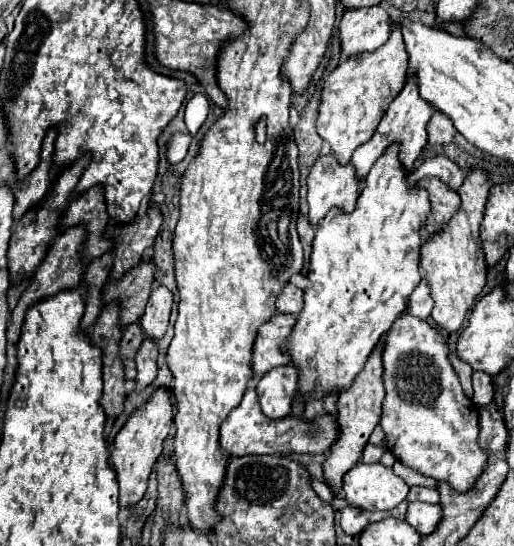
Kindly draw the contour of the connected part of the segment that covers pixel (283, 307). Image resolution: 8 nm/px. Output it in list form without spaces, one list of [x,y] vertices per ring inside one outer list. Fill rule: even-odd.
[[[289,283],[283,289],[283,295],[279,295],[277,311],[279,313],[293,313],[293,315],[297,315],[301,309],[303,309],[303,289],[299,289],[299,287]]]

